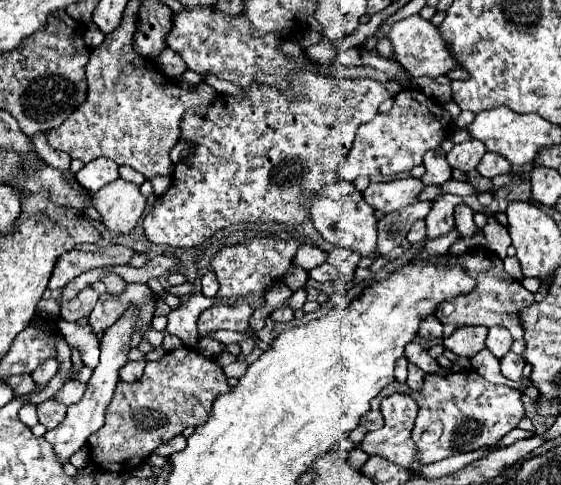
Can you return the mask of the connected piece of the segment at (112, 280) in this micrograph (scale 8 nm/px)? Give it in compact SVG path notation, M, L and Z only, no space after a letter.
M114 273L104 275L104 279L102 279L102 281L106 283L106 287L108 287L108 293L110 293L110 295L120 295L120 293L126 289L126 281L124 281L122 277L114 275Z

